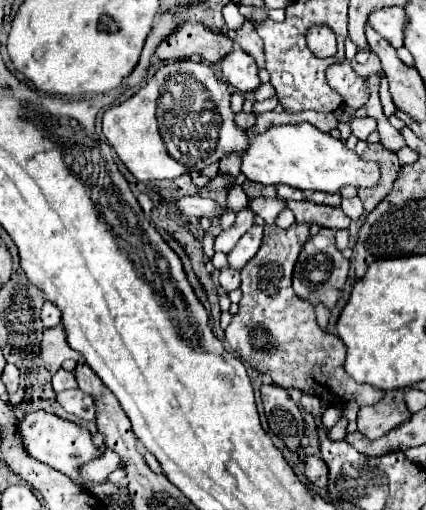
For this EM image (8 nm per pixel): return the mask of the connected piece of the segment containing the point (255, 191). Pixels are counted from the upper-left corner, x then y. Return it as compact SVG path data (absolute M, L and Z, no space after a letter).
M246 180L244 182L244 192L246 196L252 200L252 198L280 198L278 192L276 192L276 186L270 186L266 188L264 184L254 184L252 180Z

